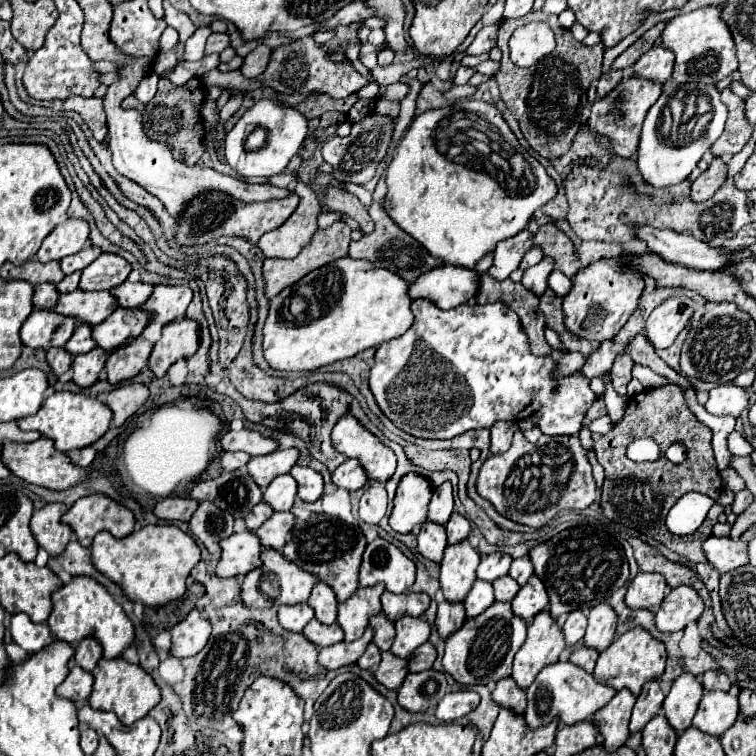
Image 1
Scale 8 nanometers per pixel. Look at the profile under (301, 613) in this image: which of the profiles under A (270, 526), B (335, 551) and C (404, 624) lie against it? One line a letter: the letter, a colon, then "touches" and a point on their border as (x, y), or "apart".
A: apart
B: apart
C: apart

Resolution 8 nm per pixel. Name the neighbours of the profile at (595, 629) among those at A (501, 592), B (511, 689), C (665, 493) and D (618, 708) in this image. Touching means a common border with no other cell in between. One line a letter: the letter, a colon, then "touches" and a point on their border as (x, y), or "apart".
A: apart
B: apart
C: apart
D: apart

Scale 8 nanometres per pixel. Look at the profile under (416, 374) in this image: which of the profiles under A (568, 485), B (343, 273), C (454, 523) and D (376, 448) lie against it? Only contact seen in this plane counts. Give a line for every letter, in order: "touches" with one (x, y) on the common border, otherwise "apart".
A: touches (560, 435)
B: touches (407, 328)
C: apart
D: apart

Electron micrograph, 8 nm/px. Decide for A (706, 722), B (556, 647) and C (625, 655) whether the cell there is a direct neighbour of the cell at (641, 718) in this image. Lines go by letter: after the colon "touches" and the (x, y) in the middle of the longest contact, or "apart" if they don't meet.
A: apart
B: apart
C: touches (645, 682)

